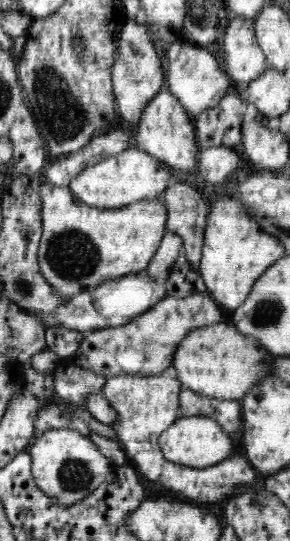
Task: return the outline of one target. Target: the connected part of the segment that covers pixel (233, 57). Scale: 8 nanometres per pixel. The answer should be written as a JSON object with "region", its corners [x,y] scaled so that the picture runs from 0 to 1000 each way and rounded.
{"region":[[[824,31],[786,37],[772,61],[776,133],[810,161],[845,166],[928,124],[879,70],[876,35]]]}

